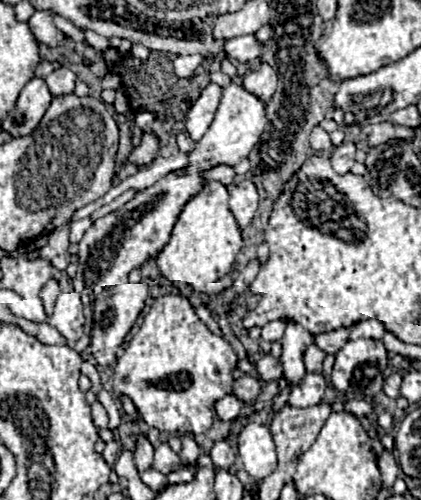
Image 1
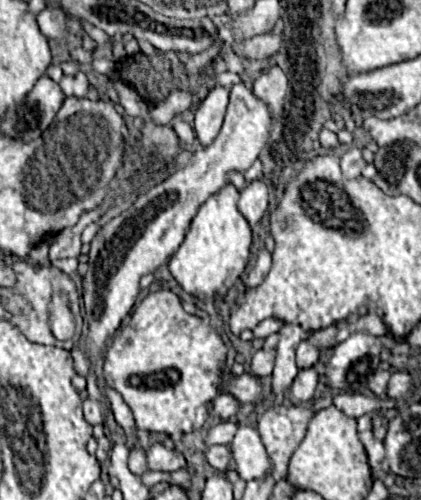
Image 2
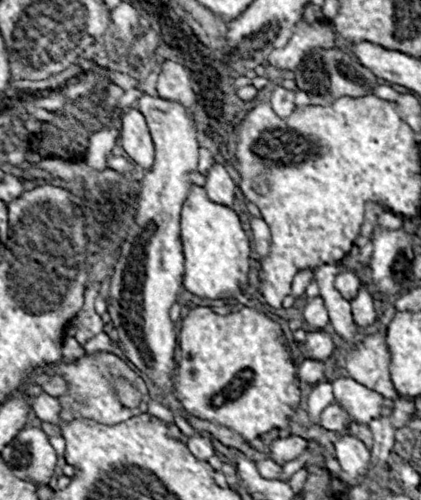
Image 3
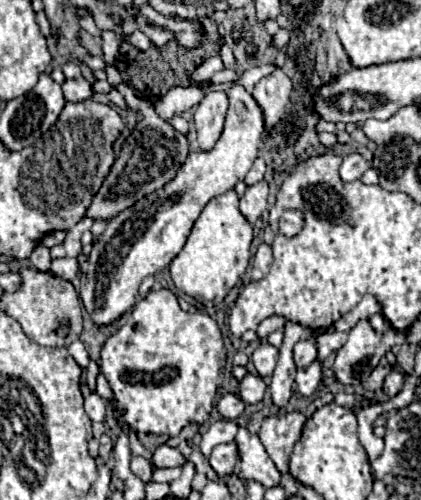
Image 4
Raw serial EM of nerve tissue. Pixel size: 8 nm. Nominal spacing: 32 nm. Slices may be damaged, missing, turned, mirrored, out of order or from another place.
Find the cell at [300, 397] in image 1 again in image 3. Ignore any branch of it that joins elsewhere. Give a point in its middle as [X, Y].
[363, 310]

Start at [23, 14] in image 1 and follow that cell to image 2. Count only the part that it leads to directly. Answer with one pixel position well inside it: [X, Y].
[38, 3]

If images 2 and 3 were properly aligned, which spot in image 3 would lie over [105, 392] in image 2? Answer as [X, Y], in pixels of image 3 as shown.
[200, 427]

